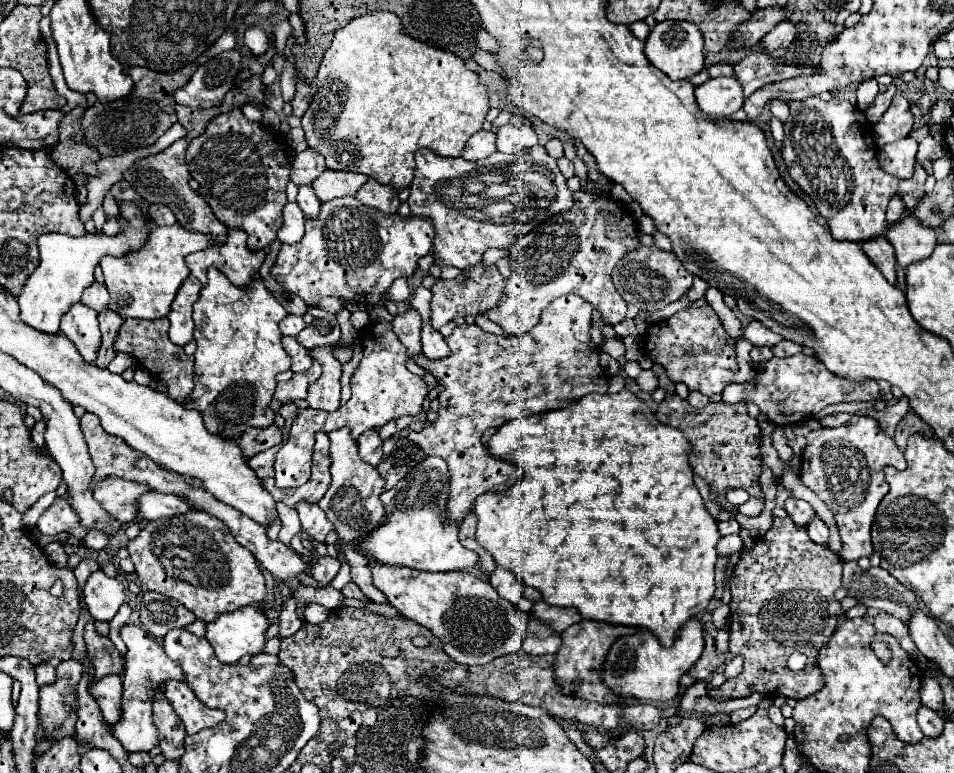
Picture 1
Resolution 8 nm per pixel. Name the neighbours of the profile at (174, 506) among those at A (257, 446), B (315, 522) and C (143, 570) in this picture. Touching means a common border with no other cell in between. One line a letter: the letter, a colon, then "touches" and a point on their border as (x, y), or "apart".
A: apart
B: apart
C: touches (169, 517)

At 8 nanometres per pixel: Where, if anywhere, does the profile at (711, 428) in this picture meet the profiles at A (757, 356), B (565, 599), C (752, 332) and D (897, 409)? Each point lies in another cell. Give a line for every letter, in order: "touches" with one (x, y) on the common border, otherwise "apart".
A: apart
B: touches (682, 435)
C: apart
D: apart

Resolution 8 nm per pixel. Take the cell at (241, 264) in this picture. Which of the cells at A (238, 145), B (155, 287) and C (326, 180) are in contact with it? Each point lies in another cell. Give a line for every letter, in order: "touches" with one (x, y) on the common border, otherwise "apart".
A: touches (246, 239)
B: touches (193, 253)
C: apart

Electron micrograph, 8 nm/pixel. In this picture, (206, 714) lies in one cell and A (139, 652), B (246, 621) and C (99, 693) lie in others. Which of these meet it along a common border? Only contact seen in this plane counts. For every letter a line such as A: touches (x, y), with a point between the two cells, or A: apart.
A: touches (172, 679)
B: apart
C: apart

